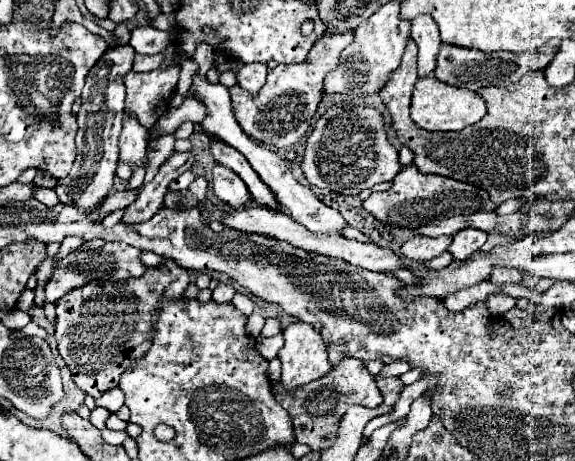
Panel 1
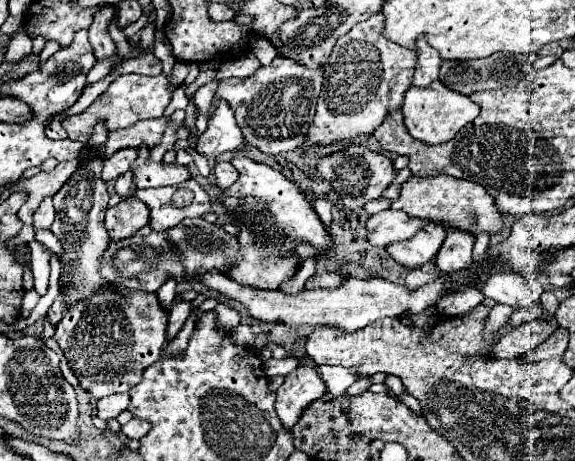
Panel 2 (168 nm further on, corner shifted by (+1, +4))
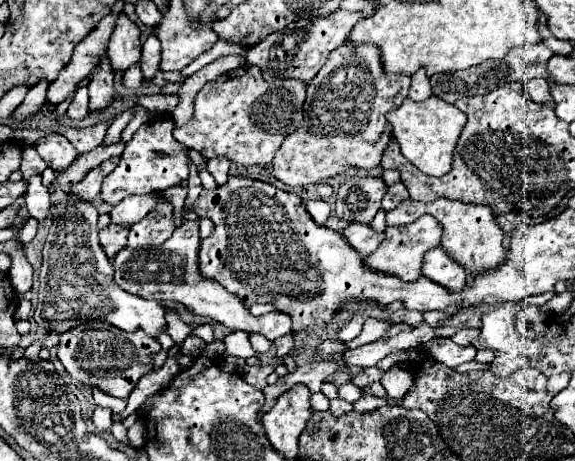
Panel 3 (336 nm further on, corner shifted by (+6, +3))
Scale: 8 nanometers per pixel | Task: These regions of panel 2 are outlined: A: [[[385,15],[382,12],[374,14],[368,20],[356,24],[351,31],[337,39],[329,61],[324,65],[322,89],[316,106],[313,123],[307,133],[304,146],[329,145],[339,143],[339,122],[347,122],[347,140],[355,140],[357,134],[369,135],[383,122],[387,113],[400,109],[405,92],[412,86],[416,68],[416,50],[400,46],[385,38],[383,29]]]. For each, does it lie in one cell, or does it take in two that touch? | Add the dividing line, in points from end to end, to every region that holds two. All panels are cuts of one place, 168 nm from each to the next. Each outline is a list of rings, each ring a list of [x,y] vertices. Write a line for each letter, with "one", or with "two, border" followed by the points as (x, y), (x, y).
A: one

